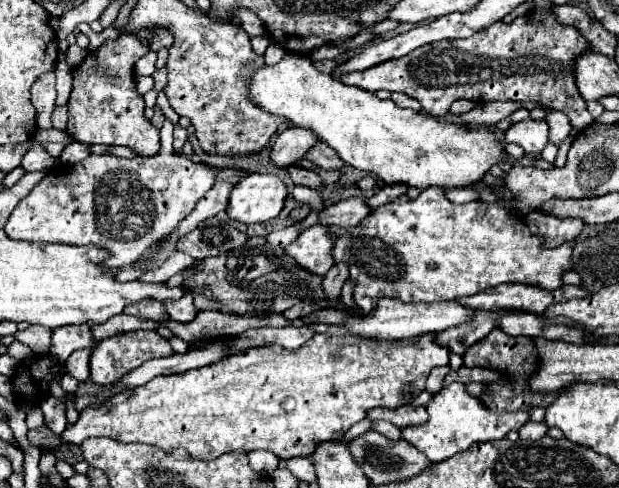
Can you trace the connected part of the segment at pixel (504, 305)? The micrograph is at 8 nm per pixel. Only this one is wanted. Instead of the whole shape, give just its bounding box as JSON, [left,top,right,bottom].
[458,283,590,315]

